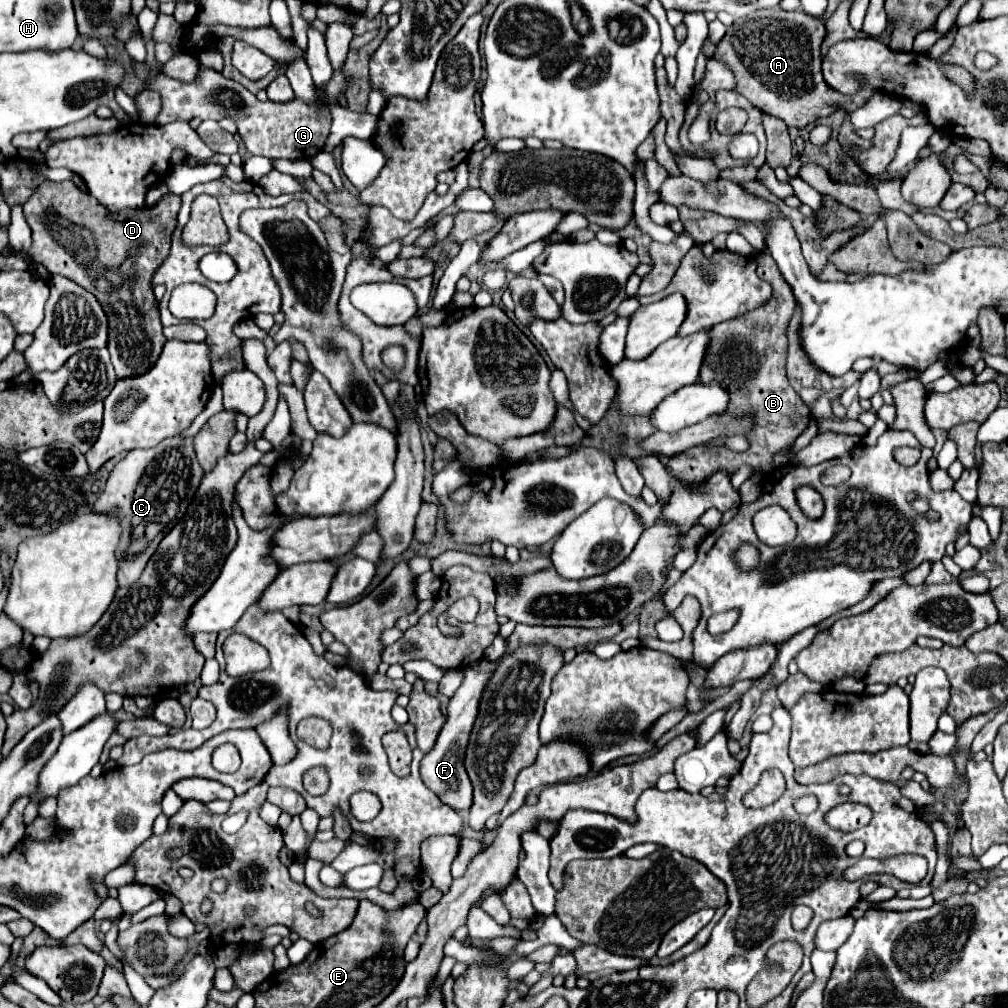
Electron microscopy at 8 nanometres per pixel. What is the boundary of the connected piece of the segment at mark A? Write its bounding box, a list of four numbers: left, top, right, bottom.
[713,10,873,128]

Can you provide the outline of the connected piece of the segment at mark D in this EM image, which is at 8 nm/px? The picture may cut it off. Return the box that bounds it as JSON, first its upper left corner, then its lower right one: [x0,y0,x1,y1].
[23,182,181,378]

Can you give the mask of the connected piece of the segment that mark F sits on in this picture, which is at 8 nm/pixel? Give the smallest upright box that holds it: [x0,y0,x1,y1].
[419,658,499,810]

